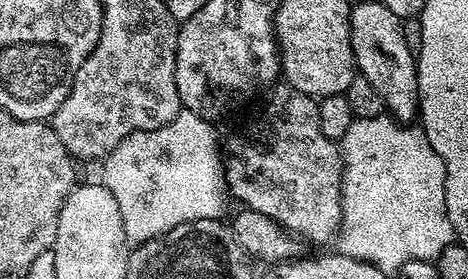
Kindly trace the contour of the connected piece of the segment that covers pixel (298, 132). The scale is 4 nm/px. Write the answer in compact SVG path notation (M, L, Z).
M282 81L269 88L270 96L262 112L224 143L226 189L248 211L272 217L285 231L310 243L326 243L342 230L342 153L335 140L324 137L320 129L318 99L305 95Z

